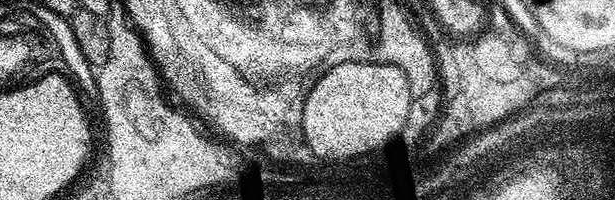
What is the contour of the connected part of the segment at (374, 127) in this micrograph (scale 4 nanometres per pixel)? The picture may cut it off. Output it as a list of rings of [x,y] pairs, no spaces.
[[[354,60],[351,64],[339,64],[327,71],[311,88],[303,104],[300,133],[305,134],[305,142],[318,160],[346,160],[374,151],[384,151],[390,145],[389,141],[392,138],[394,141],[400,135],[412,99],[407,76],[389,63]]]

